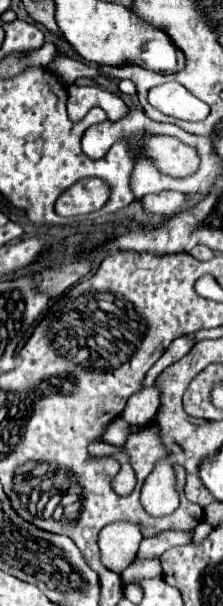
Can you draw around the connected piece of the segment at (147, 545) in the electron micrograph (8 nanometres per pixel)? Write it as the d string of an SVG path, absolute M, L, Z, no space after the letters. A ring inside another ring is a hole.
M162 531L154 537L142 539L138 553L140 553L140 557L160 557L170 547L190 543L192 537L194 537L192 531Z

